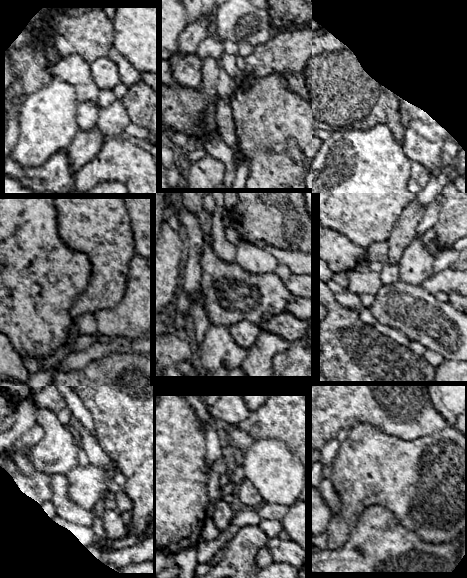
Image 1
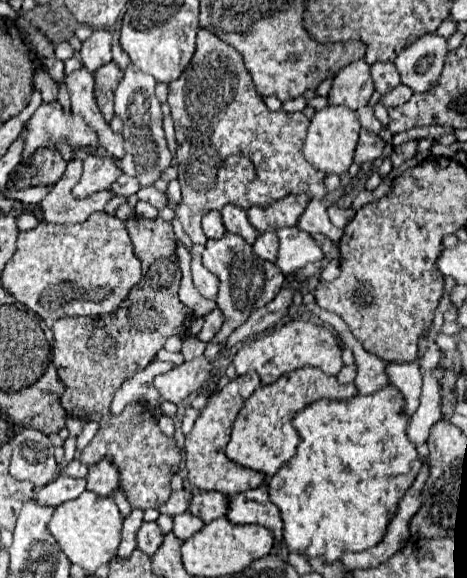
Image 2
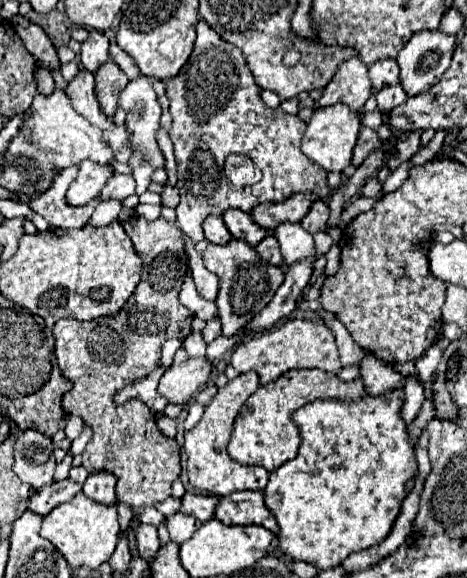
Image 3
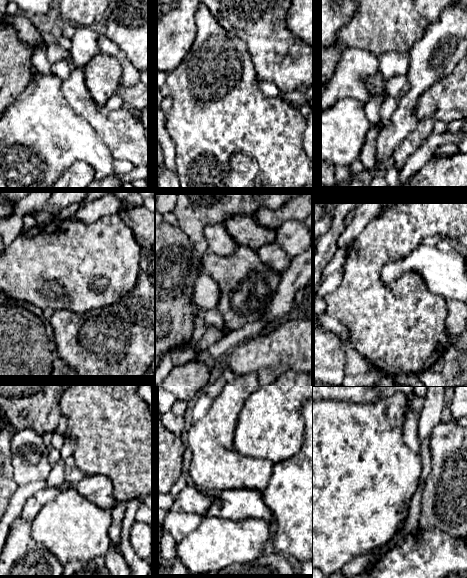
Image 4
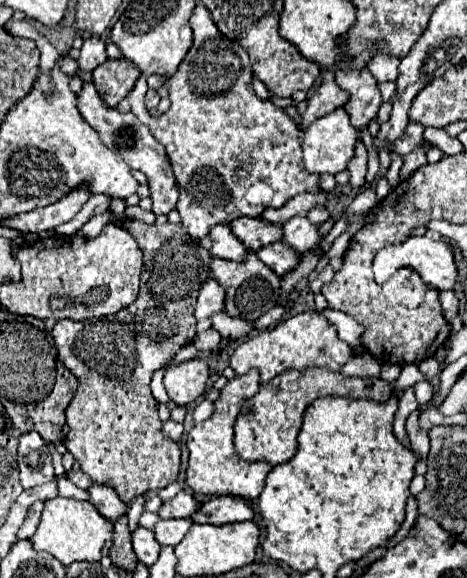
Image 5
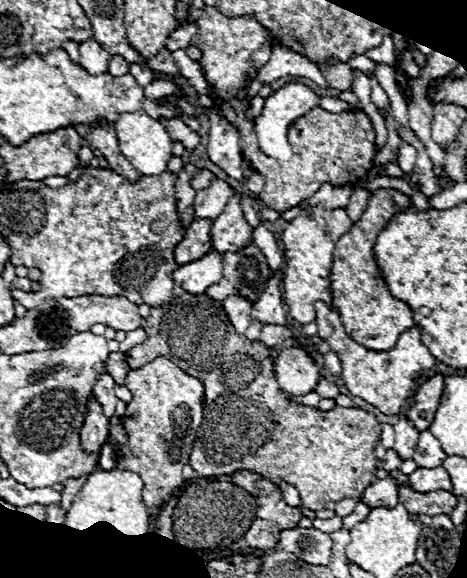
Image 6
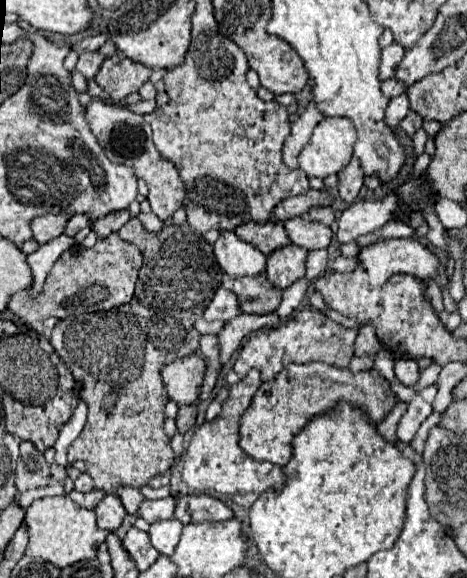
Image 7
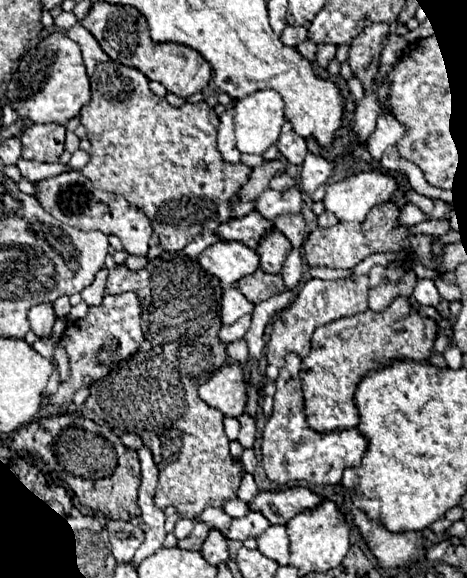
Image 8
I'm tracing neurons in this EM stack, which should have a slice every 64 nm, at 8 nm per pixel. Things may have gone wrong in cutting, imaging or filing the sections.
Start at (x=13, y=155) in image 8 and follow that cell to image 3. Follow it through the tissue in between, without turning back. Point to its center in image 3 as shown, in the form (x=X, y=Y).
(x=95, y=52)

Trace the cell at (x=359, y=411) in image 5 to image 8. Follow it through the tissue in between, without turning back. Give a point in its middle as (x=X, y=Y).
(x=424, y=427)

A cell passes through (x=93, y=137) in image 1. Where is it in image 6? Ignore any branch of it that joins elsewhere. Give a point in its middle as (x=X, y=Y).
(x=407, y=433)

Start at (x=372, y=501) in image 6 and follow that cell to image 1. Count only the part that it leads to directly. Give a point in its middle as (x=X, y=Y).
(x=187, y=72)

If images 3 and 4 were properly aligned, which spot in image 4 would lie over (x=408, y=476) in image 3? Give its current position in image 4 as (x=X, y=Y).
(x=409, y=478)

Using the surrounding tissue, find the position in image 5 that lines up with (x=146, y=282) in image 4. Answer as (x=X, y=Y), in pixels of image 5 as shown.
(x=148, y=292)

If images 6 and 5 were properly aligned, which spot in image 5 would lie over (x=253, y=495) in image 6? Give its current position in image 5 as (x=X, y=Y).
(x=55, y=393)

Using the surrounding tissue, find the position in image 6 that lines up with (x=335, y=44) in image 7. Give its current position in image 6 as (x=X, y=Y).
(x=53, y=94)

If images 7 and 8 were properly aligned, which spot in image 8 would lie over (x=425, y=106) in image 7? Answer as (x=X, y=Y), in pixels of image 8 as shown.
(x=330, y=42)

